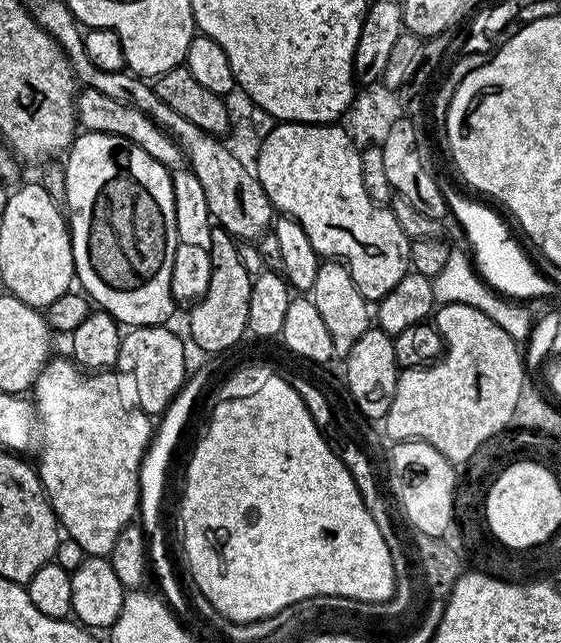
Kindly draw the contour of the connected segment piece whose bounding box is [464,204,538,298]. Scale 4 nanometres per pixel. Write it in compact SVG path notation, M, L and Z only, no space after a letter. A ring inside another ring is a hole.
M468 204L464 208L464 216L468 219L464 228L472 235L474 264L481 277L489 281L497 292L509 298L532 298L532 275L538 270L537 265L531 264L527 254L516 245L515 238L500 221L499 214L491 212L484 204Z

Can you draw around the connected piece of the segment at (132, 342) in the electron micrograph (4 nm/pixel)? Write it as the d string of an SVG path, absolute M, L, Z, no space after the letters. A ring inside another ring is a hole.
M171 327L134 328L123 333L120 341L118 368L121 373L132 375L132 384L136 387L134 399L147 416L159 417L172 405L172 399L180 393L186 379L184 372L184 344L171 332Z

